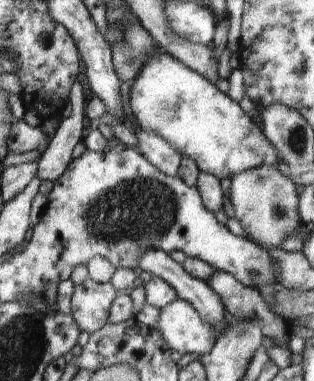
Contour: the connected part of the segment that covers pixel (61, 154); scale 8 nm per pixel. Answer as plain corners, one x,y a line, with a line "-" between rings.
75,82
75,88
71,88
71,104
71,115
60,121
56,133
50,138
47,148
37,160
36,175
39,178
39,186
42,180
55,182
65,172
73,160
72,152
75,145
84,140
88,119
85,113
85,98
79,82

